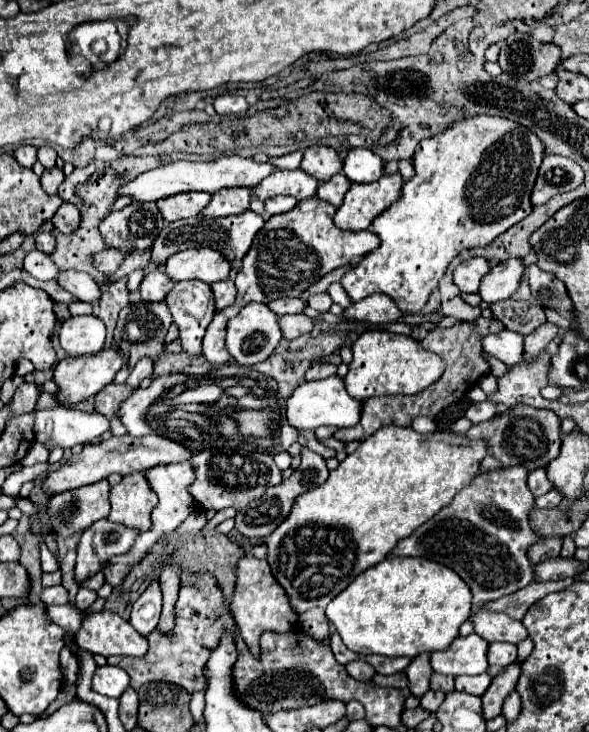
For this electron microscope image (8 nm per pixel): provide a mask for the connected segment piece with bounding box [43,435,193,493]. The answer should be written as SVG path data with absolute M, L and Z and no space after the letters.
M121 435L121 437L111 437L107 441L101 441L99 445L85 445L83 451L79 455L73 455L63 467L59 467L57 471L53 471L43 487L49 489L51 493L63 493L69 489L77 489L83 485L91 485L95 481L105 479L111 473L119 473L119 475L129 475L135 471L145 473L147 469L155 467L155 465L163 465L163 463L183 463L183 461L191 461L193 451L187 449L185 445L161 437L161 435L145 435L145 437L131 437L131 435Z

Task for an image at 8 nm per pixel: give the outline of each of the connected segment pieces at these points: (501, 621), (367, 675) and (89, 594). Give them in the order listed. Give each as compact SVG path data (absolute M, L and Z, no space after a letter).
M475 607L471 619L475 625L475 633L487 639L489 643L507 641L517 645L523 639L527 639L527 629L523 627L523 623L505 613L491 613Z
M363 659L347 663L345 669L347 669L347 673L353 675L353 679L359 679L359 681L369 681L375 675L375 669L367 661L363 661Z
M81 587L79 593L77 593L77 597L75 597L75 605L79 607L79 611L85 611L95 599L97 599L97 593L95 593L95 591Z

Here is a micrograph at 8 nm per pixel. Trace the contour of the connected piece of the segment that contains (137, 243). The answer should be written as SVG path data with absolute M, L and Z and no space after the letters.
M131 203L121 211L109 213L101 225L101 237L107 247L121 251L145 251L163 229L163 215L155 203Z

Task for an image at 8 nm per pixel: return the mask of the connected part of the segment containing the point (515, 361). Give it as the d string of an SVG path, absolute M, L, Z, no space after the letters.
M499 331L499 333L491 333L483 339L483 349L503 361L507 367L513 365L521 365L525 361L525 351L523 351L523 335L515 333L515 331Z

